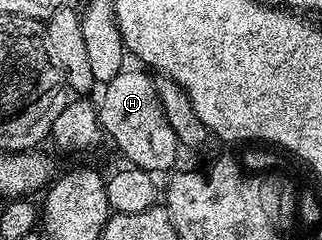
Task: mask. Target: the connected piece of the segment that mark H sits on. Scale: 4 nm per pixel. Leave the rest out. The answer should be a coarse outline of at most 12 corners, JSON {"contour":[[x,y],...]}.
{"contour":[[146,70],[97,99],[102,134],[130,166],[176,166],[181,144]]}

